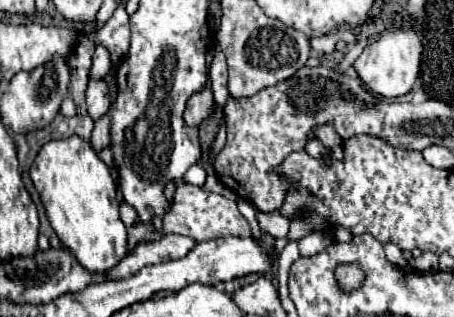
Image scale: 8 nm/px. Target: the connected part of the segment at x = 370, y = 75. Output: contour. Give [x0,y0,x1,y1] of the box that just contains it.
[353,19,421,99]

